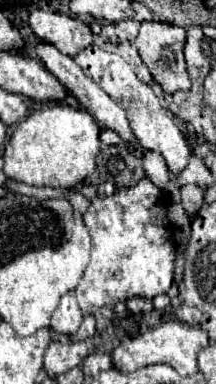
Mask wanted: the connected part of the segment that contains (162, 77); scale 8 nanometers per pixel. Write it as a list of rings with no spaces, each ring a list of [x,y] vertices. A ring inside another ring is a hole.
[[[145,21],[141,23],[139,35],[137,35],[137,49],[145,65],[149,67],[153,79],[159,83],[163,93],[175,93],[175,91],[189,91],[191,81],[187,77],[185,59],[183,59],[183,47],[186,43],[186,29],[169,25],[169,23],[157,23],[157,21]]]

